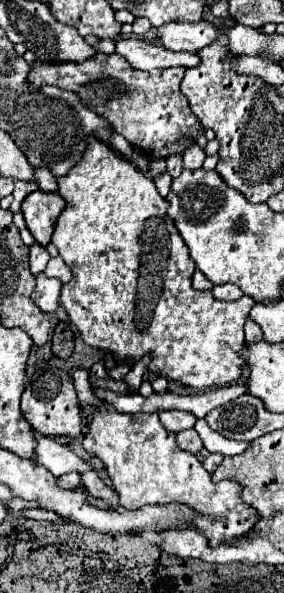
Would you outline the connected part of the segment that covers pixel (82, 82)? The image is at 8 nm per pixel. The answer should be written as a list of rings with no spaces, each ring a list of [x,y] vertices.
[[[96,53],[82,63],[34,61],[28,79],[38,87],[54,85],[76,93],[84,107],[104,117],[114,131],[124,135],[132,145],[140,147],[150,157],[166,159],[170,155],[182,155],[204,131],[198,119],[190,113],[188,99],[180,91],[184,71],[184,67],[138,71],[118,53]]]

